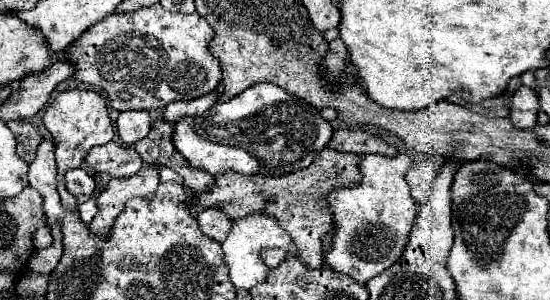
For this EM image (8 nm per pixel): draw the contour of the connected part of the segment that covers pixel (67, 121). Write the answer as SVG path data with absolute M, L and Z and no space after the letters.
M66 90L62 94L58 94L58 98L46 108L44 114L44 126L52 132L54 136L54 144L56 144L56 162L58 162L58 192L60 198L64 202L66 208L74 210L76 208L76 198L68 196L66 188L64 188L64 180L62 180L62 172L66 172L68 168L78 168L86 156L86 152L92 146L100 146L106 144L114 138L114 126L108 114L108 104L106 98L94 90Z

